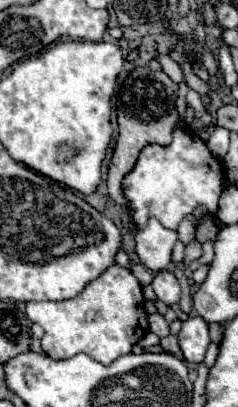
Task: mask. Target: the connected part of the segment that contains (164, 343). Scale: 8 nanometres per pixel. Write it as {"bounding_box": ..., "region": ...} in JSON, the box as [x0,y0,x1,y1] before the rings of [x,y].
{"bounding_box":[160,334,183,358],"region":[[[168,334],[166,338],[162,338],[162,340],[160,340],[160,346],[162,346],[166,352],[174,354],[179,358],[183,358],[181,350],[178,348],[178,340],[176,340],[176,336]]]}

